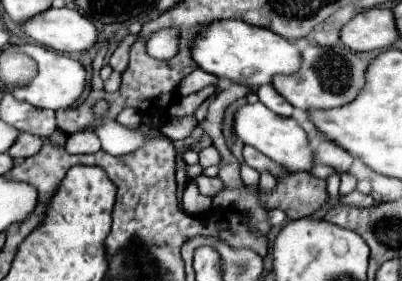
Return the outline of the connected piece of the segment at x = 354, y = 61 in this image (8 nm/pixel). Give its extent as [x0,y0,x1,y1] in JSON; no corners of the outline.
[272,46,368,112]

